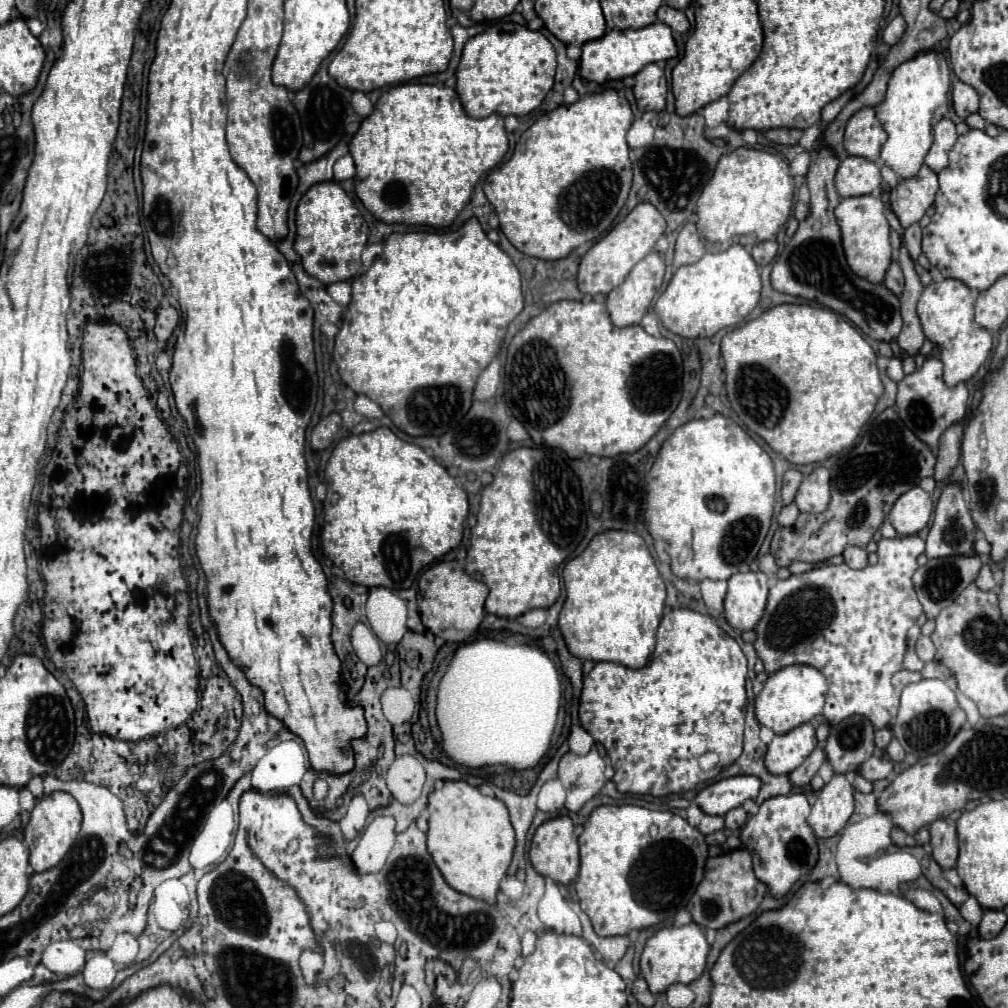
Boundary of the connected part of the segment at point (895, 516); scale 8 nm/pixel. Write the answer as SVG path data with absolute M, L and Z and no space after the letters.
M913 486L903 496L897 498L889 512L889 522L893 524L897 534L909 536L917 534L927 526L931 512L933 512L931 496L921 486Z

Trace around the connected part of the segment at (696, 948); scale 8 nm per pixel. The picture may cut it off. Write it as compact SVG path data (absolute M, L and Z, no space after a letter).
M695 922L687 926L665 926L657 934L653 934L645 944L645 950L641 954L641 976L649 984L651 994L665 992L675 982L691 984L703 974L707 954L709 944L705 940L705 932Z

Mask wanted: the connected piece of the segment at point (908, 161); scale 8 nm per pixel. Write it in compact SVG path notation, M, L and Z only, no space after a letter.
M927 52L915 56L911 64L901 64L891 76L887 96L879 104L877 120L887 132L887 140L881 146L881 162L889 166L901 178L911 178L919 172L923 158L933 144L933 126L947 112L947 94L951 86L951 72L941 52Z

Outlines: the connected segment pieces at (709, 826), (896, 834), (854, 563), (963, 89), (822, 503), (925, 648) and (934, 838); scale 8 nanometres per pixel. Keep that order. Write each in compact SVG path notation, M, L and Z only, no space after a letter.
M703 816L703 820L699 822L699 832L701 834L711 834L711 832L717 832L717 830L723 830L725 824L723 824L723 818L721 816Z
M893 828L891 838L893 838L893 844L897 846L917 846L917 838L911 834L905 834L901 828Z
M847 546L843 550L843 560L851 568L865 568L867 566L867 552L859 546Z
M955 80L953 82L953 108L959 118L967 118L969 114L979 110L979 94L973 86Z
M819 466L801 482L795 504L801 512L825 512L829 498L829 470Z
M921 636L919 640L917 640L917 656L923 660L923 662L931 662L933 660L933 656L935 656L935 646L933 646L933 642L931 642L931 638L929 636Z
M935 820L929 824L933 858L941 868L953 868L957 862L957 832L953 820Z

